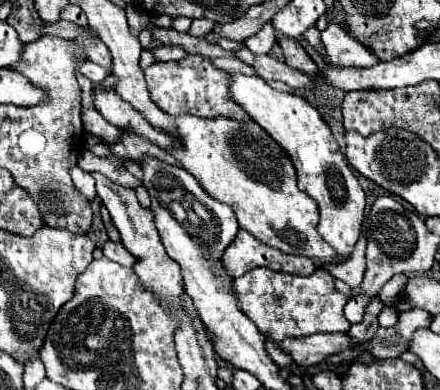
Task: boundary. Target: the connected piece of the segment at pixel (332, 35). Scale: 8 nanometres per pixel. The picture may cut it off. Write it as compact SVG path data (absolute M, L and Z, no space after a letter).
M334 22L328 24L328 28L320 36L324 48L326 48L326 60L332 66L354 66L354 68L368 68L374 66L378 60L368 48L364 48L360 42L356 42L346 30Z

